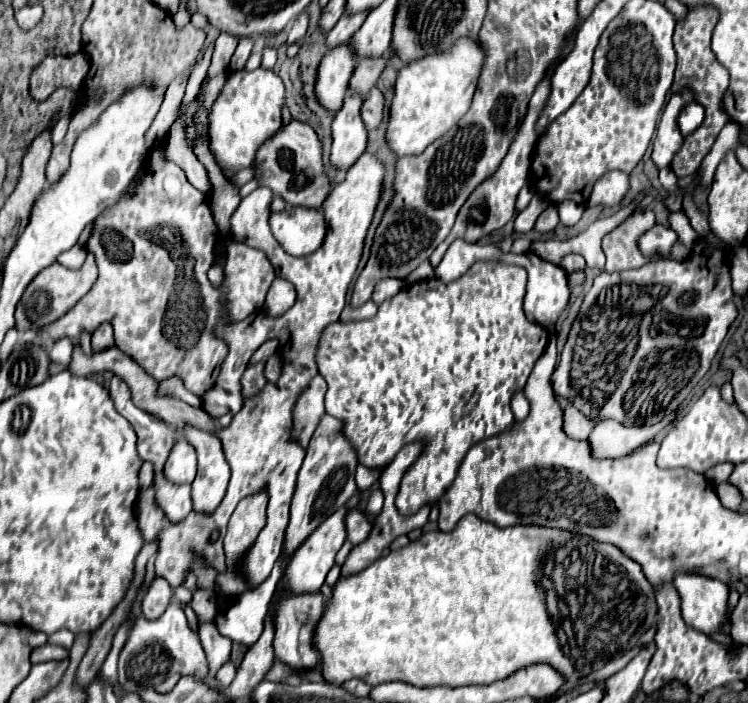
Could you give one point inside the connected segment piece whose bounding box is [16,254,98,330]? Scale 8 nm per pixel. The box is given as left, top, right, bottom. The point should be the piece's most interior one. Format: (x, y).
(55, 290)

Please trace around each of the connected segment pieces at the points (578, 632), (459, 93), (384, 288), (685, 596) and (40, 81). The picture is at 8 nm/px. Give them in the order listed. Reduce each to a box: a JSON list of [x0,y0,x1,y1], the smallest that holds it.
[[314,514,656,686],[386,38,486,158],[372,278,404,304],[672,572,728,634],[30,52,90,102]]

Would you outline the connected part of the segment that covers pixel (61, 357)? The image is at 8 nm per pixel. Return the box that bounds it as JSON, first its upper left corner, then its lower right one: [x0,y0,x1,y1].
[48,340,72,368]

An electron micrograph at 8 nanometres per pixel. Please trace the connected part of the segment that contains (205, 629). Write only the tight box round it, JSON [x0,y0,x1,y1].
[198,622,232,676]

